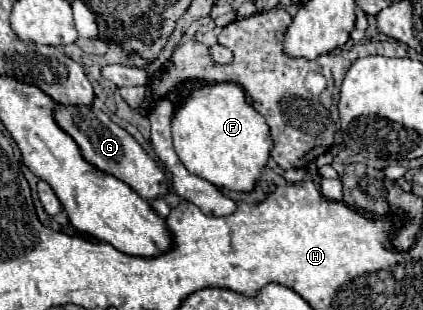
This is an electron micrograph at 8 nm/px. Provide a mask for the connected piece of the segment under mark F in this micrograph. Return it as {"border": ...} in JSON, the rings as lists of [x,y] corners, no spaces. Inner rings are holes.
{"border":[[[229,82],[191,90],[175,112],[171,132],[175,152],[191,174],[233,192],[253,192],[273,150],[265,118],[245,100],[245,92]]]}

